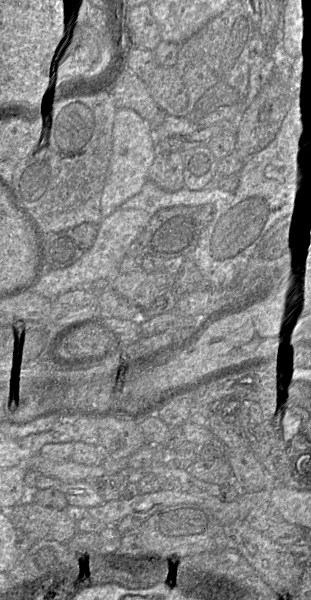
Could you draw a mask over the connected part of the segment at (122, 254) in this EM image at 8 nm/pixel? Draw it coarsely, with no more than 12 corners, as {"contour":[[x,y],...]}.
{"contour":[[149,179],[98,225],[74,264],[32,290],[50,299],[124,271],[160,209],[224,202],[231,192],[160,189]]}

